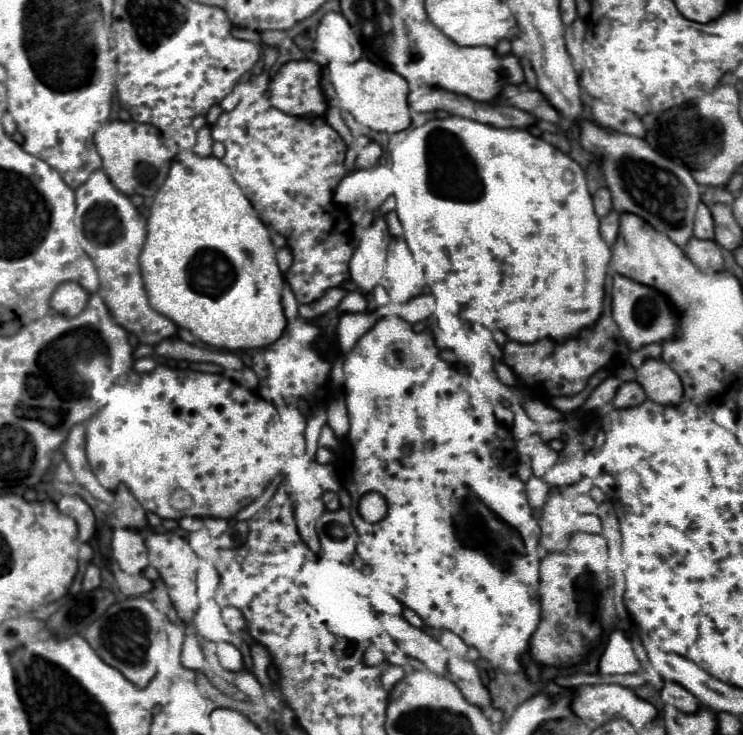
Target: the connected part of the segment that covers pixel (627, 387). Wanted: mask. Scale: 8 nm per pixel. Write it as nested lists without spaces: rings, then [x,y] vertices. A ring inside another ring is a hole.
[[[624,382],[624,384],[618,388],[612,404],[614,404],[616,408],[632,408],[632,406],[642,404],[644,400],[646,400],[646,394],[644,394],[644,390],[640,388],[640,384],[636,384],[636,382]]]

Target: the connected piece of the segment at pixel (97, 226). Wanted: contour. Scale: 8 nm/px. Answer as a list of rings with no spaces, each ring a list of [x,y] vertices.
[[[99,168],[80,188],[76,188],[76,206],[86,206],[82,214],[84,236],[96,248],[100,248],[94,258],[94,266],[100,276],[98,294],[106,302],[114,320],[124,330],[134,334],[142,344],[154,346],[160,340],[174,336],[178,326],[172,324],[172,320],[168,320],[166,316],[152,310],[146,298],[146,290],[140,276],[140,264],[138,264],[138,256],[146,240],[146,220],[132,206],[130,198],[118,192],[108,180],[104,168]]]

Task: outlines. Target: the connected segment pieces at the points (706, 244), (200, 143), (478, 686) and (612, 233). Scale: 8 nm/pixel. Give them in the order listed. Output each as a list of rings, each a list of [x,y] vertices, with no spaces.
[[[690,238],[684,246],[686,256],[704,272],[716,272],[722,270],[722,252],[720,246],[712,240],[696,240]]]
[[[205,126],[198,131],[197,141],[193,148],[193,152],[202,157],[209,156],[212,154],[213,142],[211,127]]]
[[[452,656],[448,660],[448,674],[446,674],[462,692],[462,696],[478,706],[480,710],[486,710],[490,706],[490,692],[480,680],[480,672],[474,662],[464,660],[460,656]]]
[[[612,210],[608,216],[602,218],[602,222],[600,222],[600,234],[602,234],[602,238],[604,238],[604,242],[608,246],[612,246],[616,242],[618,226],[620,226],[620,214],[618,212]]]

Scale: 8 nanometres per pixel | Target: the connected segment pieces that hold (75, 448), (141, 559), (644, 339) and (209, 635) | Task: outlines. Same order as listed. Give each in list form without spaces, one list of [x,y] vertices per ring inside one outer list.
[[[76,424],[72,426],[72,430],[68,432],[64,444],[62,444],[62,452],[66,462],[70,464],[76,482],[82,484],[96,500],[100,500],[100,492],[106,492],[100,482],[96,480],[96,476],[90,470],[90,464],[86,460],[86,452],[84,452],[84,424]]]
[[[114,528],[112,558],[122,572],[134,576],[140,576],[144,568],[150,564],[142,534],[126,528]]]
[[[614,274],[612,280],[614,280],[612,316],[620,328],[620,336],[626,340],[626,344],[632,350],[638,350],[640,346],[646,346],[652,342],[664,342],[676,334],[676,314],[672,312],[668,300],[660,292],[648,286],[642,286],[638,282],[632,282],[630,278],[620,274]]]
[[[208,600],[208,602],[200,604],[200,608],[194,616],[194,626],[196,626],[196,632],[210,642],[230,642],[238,648],[242,646],[242,638],[232,634],[226,628],[226,624],[222,622],[220,606],[214,600]]]

